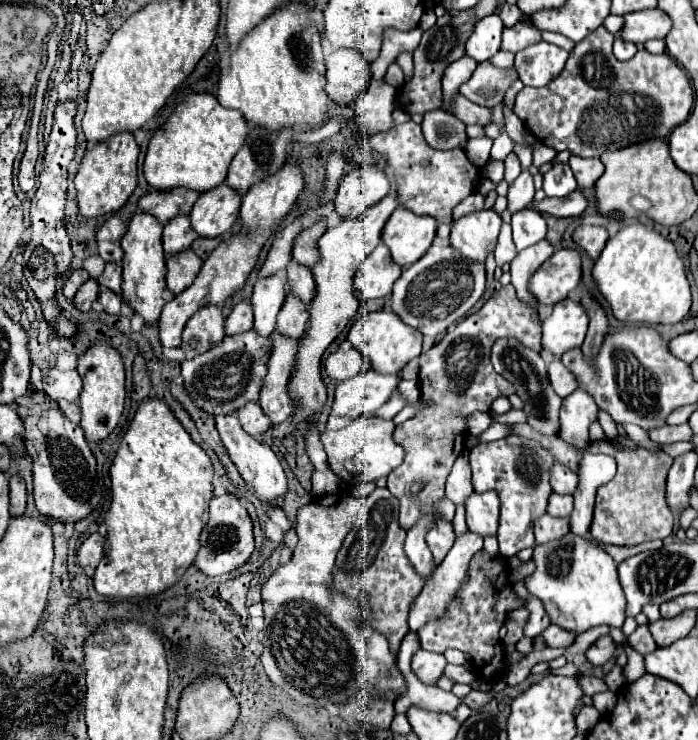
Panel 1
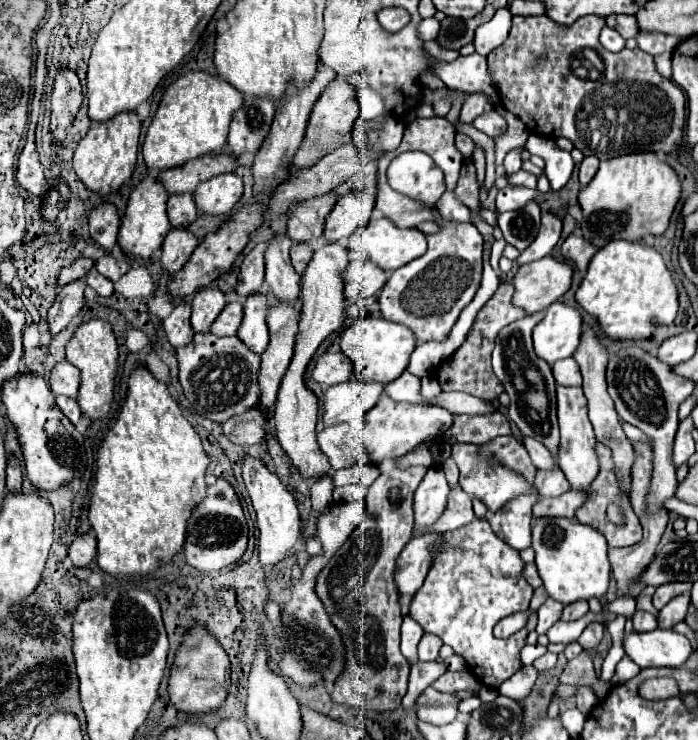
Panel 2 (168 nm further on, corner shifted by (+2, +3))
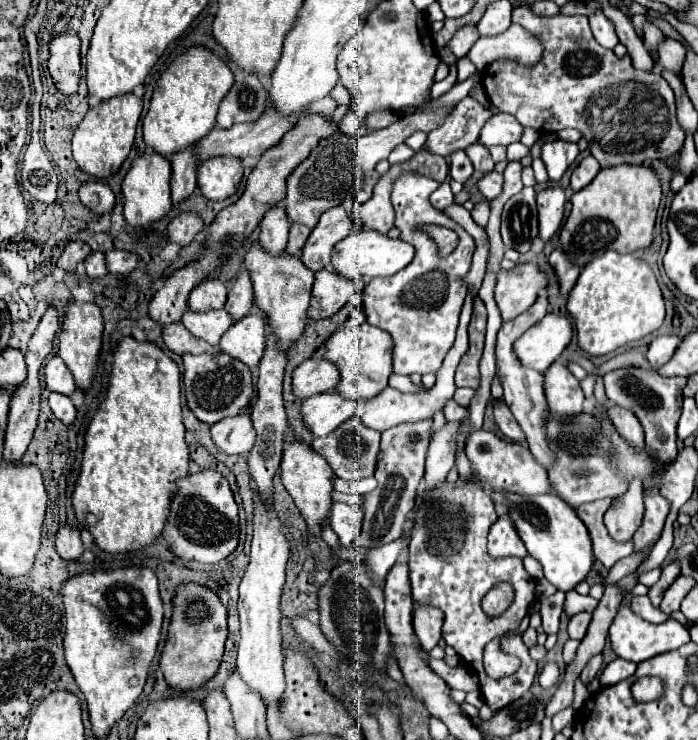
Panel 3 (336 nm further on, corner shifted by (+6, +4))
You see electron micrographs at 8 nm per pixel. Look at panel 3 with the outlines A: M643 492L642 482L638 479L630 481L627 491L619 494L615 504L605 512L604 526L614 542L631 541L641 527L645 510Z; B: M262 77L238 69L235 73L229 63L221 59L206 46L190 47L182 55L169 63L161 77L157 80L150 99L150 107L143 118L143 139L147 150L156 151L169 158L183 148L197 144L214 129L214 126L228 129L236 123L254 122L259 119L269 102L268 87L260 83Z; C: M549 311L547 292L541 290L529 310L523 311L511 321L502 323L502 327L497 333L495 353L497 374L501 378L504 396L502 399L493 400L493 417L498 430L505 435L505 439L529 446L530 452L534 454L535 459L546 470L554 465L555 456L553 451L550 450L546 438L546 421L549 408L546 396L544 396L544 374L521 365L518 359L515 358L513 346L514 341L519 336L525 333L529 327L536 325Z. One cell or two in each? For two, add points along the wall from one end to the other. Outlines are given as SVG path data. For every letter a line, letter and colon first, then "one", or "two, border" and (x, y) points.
A: one
B: two, border (235, 73), (229, 91), (217, 106), (215, 125)
C: two, border (503, 398), (505, 405), (521, 429), (526, 443)

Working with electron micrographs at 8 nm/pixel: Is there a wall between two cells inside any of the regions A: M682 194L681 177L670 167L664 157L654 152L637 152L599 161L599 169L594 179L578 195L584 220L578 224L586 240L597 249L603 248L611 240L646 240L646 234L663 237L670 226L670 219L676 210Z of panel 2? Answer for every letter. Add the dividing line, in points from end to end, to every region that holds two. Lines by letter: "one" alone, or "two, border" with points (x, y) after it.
A: one

